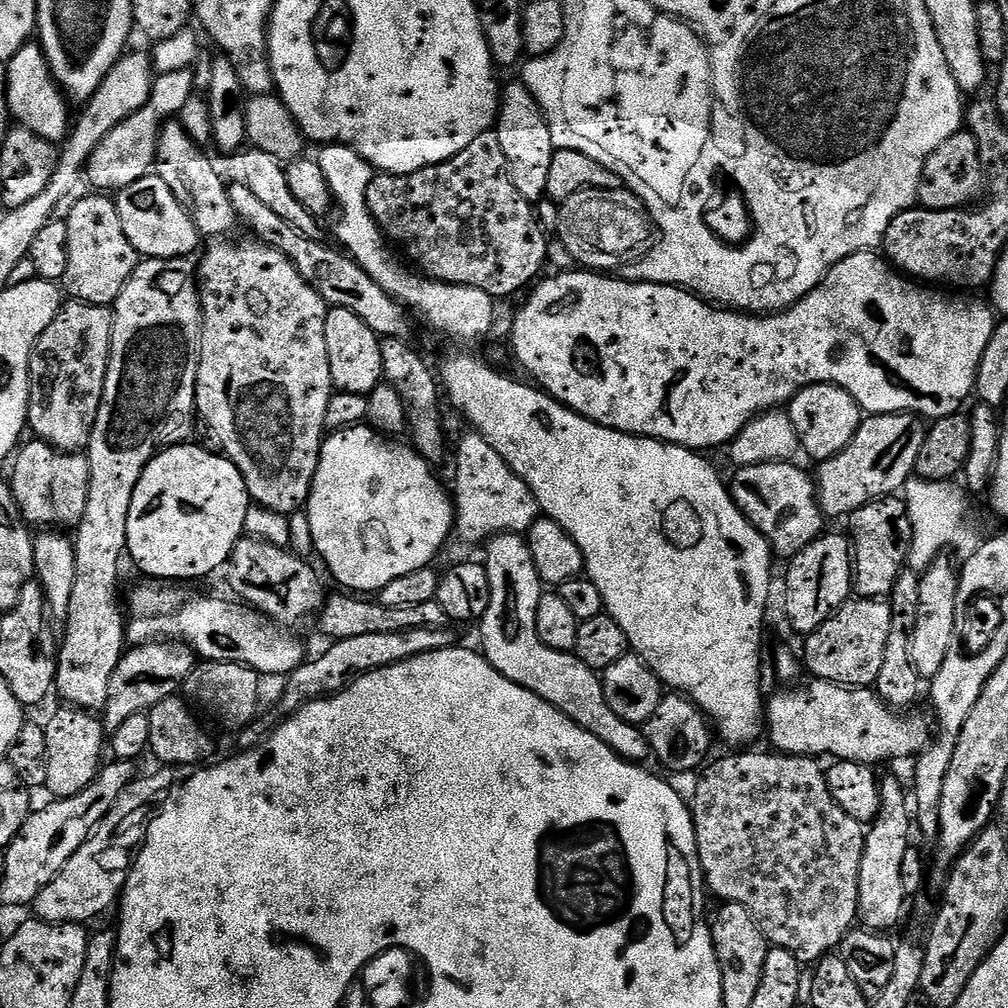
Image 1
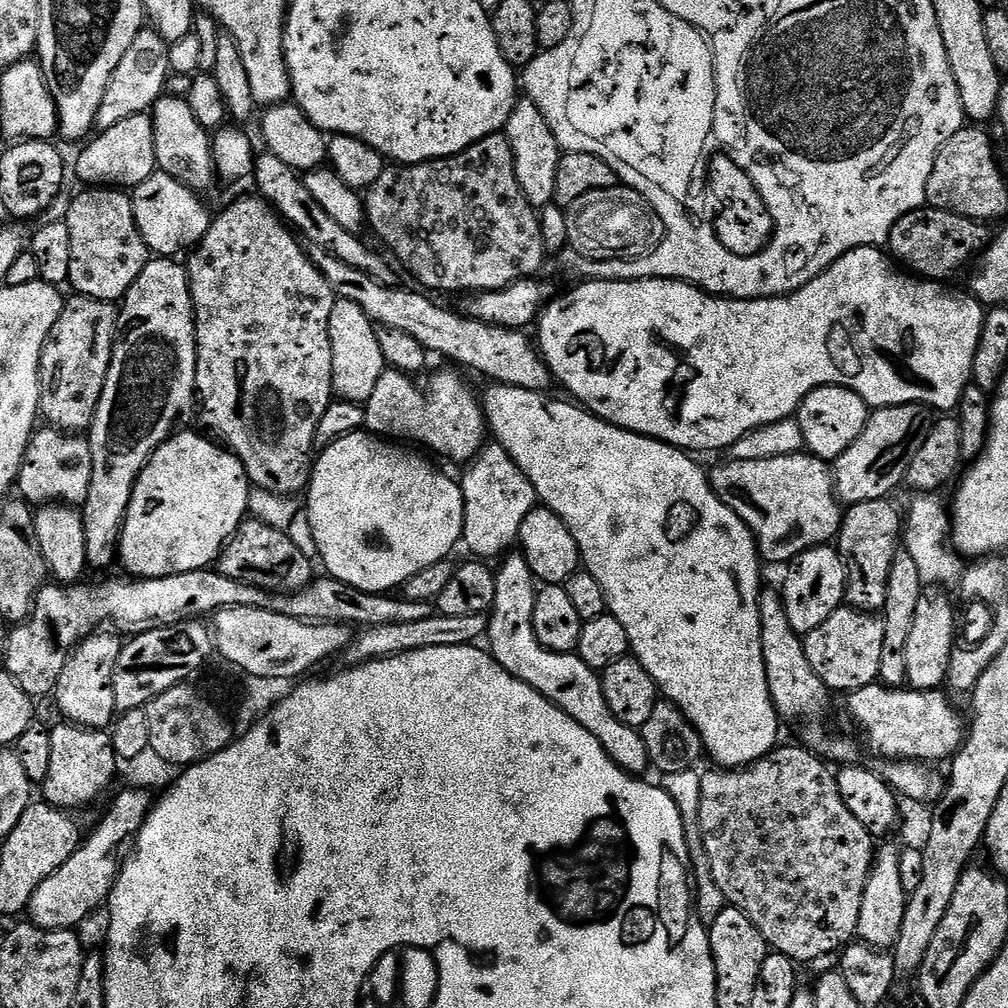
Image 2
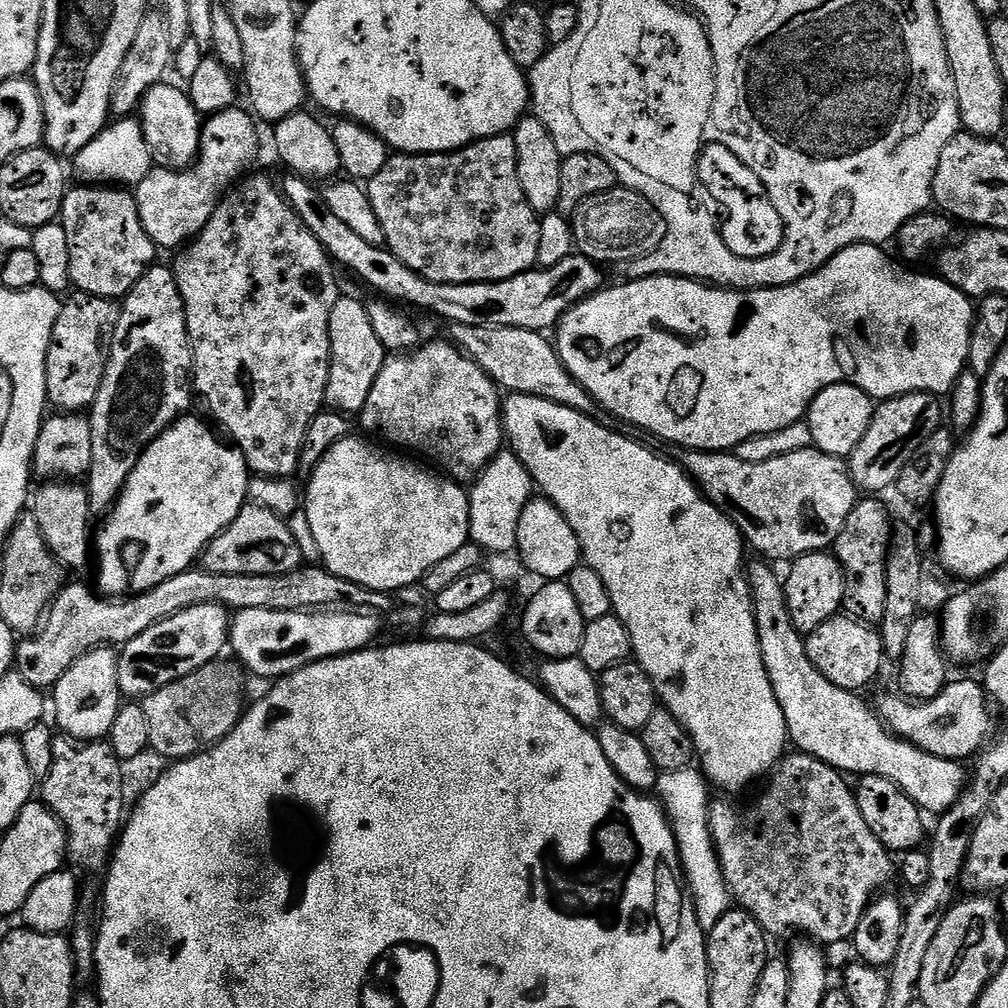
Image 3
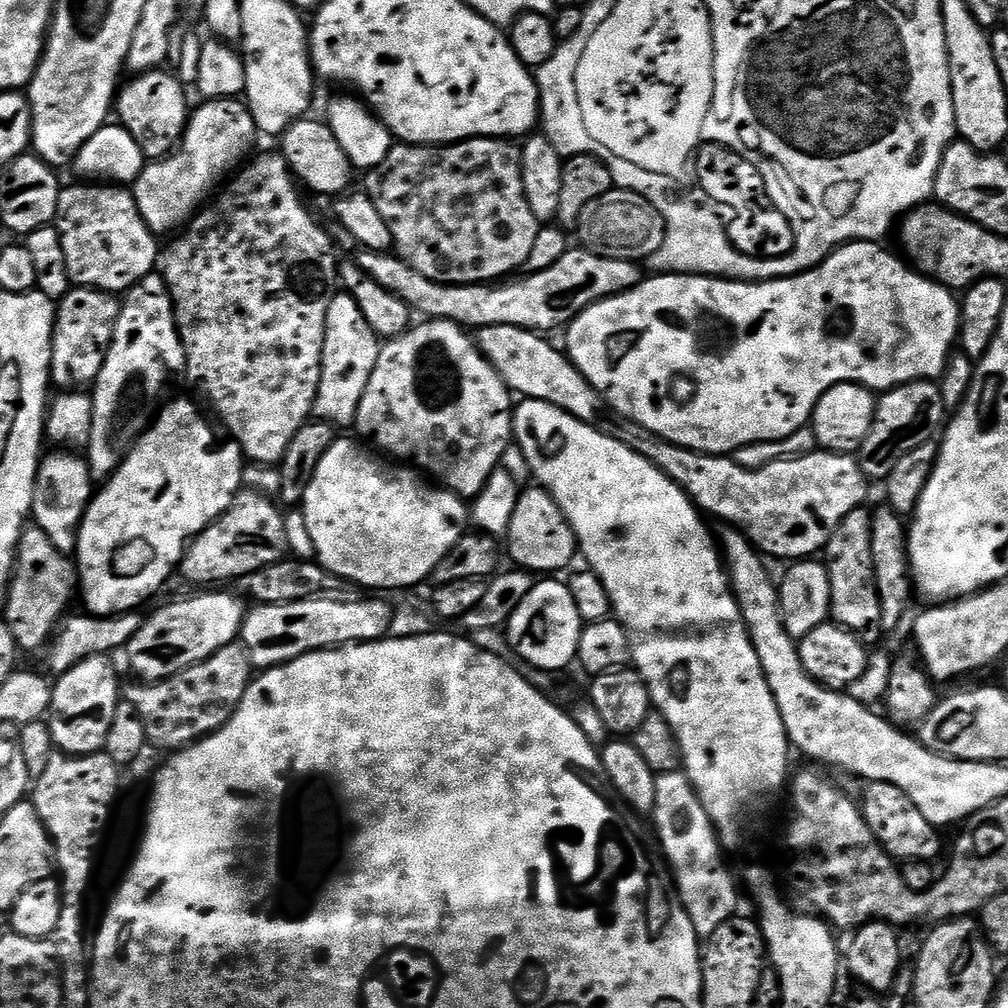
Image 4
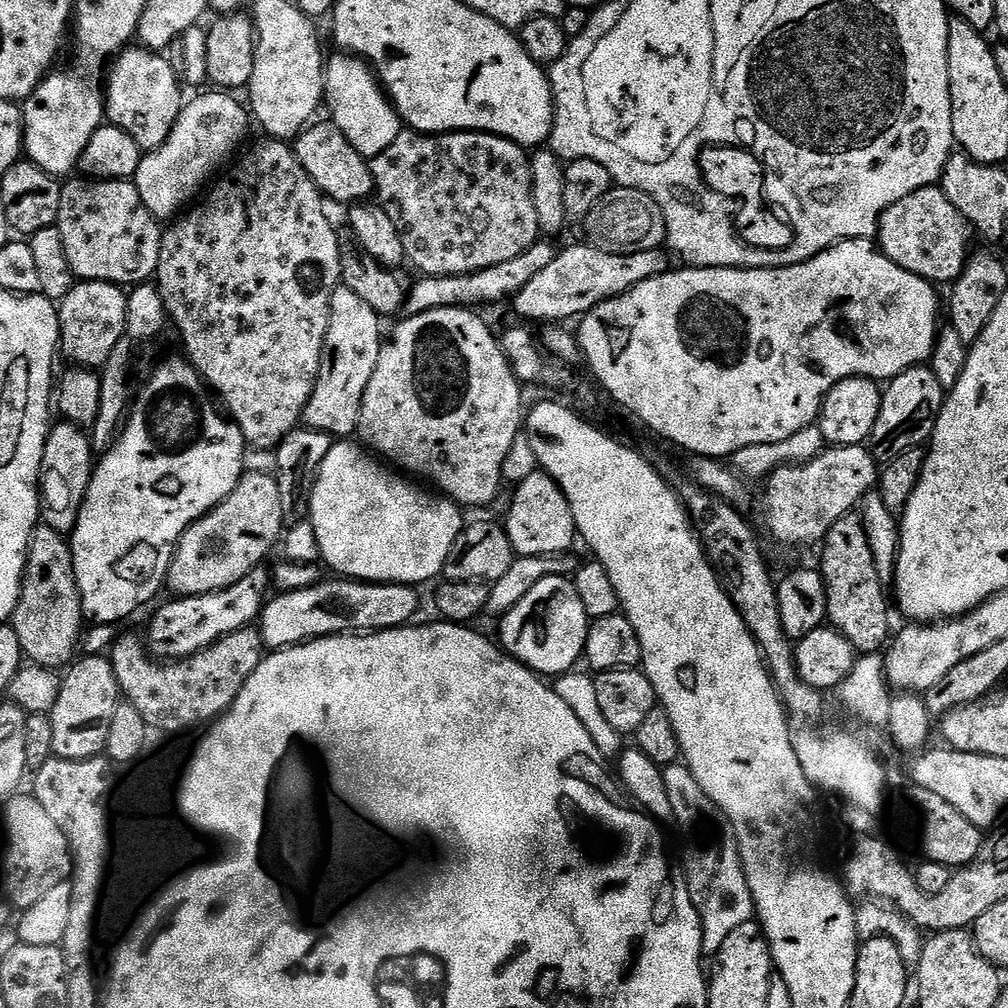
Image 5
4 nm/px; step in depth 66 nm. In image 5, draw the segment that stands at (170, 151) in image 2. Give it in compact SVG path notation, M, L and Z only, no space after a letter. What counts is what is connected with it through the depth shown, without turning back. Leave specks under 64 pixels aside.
M129 46L111 64L108 88L103 89L107 123L128 134L141 150L162 146L162 142L170 138L170 130L174 130L174 122L180 117L182 107L182 80L171 59L143 46Z

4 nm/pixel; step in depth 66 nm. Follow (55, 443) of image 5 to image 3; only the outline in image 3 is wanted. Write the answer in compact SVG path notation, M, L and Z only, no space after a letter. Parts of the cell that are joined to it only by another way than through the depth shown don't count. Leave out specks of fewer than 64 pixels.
M63 478L44 482L39 486L40 493L37 496L35 493L34 496L34 511L42 530L42 538L46 538L46 546L65 569L82 567L90 560L90 537L94 532L94 513L90 510L87 487L83 483L69 482Z

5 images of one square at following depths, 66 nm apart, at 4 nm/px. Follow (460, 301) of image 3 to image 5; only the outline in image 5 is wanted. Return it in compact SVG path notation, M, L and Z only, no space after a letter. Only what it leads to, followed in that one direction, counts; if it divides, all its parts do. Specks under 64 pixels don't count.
M587 242L572 244L569 248L561 247L554 262L550 262L550 266L546 266L546 270L538 273L528 285L522 286L514 307L518 315L528 320L575 321L602 302L625 296L634 286L669 271L667 255L669 253L663 247L638 254L610 254Z

